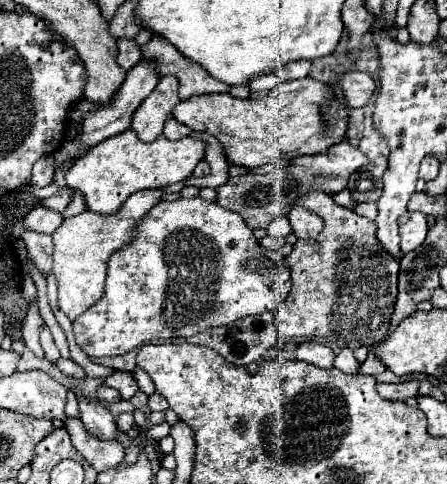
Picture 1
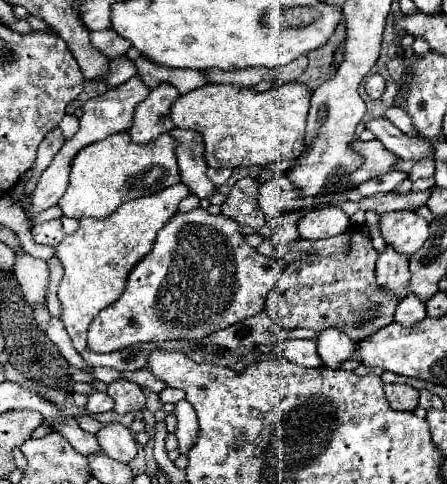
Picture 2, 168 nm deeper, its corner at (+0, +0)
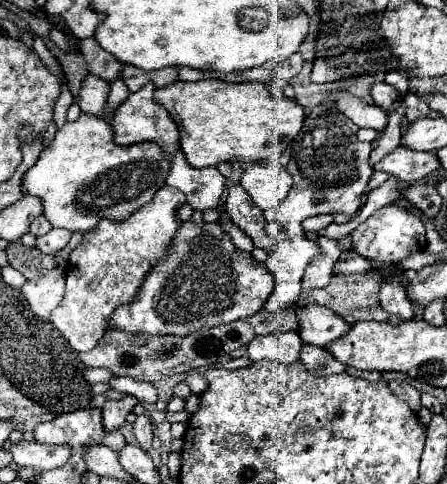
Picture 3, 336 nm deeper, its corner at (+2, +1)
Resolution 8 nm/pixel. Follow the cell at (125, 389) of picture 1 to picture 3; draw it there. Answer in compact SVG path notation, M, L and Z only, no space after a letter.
M126 395L122 401L112 401L108 399L102 407L102 425L106 431L118 431L126 423L126 415L134 409L138 403L136 397Z

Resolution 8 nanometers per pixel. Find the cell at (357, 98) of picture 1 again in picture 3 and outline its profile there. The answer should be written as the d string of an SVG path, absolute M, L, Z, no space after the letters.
M376 83L372 87L372 99L374 99L374 105L380 107L382 111L392 111L392 105L398 101L400 93L396 91L396 87L388 85L388 83Z

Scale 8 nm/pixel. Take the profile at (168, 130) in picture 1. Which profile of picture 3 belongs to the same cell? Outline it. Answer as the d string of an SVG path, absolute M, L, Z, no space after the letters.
M178 151L166 185L180 189L186 195L186 203L194 211L216 209L224 191L224 175L218 169L194 169L186 163L184 153Z

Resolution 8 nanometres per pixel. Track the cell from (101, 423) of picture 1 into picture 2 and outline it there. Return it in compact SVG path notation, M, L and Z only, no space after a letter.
M108 422L102 424L102 428L96 432L98 444L100 448L114 460L128 464L134 456L136 456L136 440L132 430L128 430L126 426L118 424L118 422Z

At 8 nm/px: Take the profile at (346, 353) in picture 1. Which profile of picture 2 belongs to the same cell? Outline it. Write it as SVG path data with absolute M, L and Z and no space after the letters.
M326 328L318 336L318 354L328 368L340 368L342 362L352 358L356 352L356 344L338 328Z

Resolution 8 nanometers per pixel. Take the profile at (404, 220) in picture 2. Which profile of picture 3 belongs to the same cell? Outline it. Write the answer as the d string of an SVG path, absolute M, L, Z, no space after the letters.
M386 205L378 209L374 215L370 215L364 223L360 223L350 233L350 249L358 253L364 259L380 261L380 263L398 263L422 249L426 249L426 229L420 217L412 215L406 209L400 209L396 205Z

